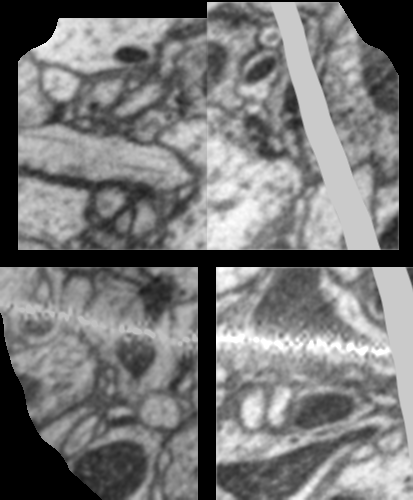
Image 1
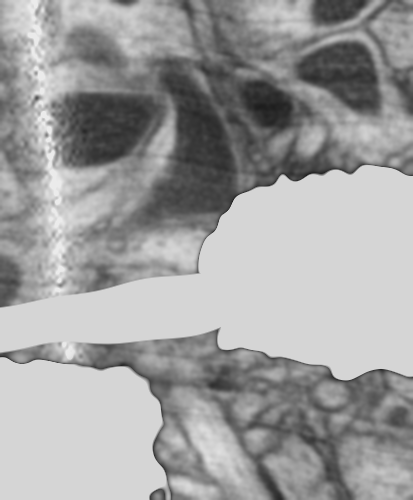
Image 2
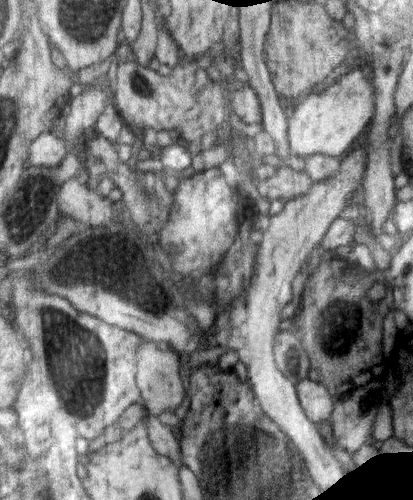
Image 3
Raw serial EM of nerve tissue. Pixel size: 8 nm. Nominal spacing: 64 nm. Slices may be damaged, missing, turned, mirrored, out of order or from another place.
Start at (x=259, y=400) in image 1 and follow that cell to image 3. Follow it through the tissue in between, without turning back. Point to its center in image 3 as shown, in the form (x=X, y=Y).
(x=46, y=149)

